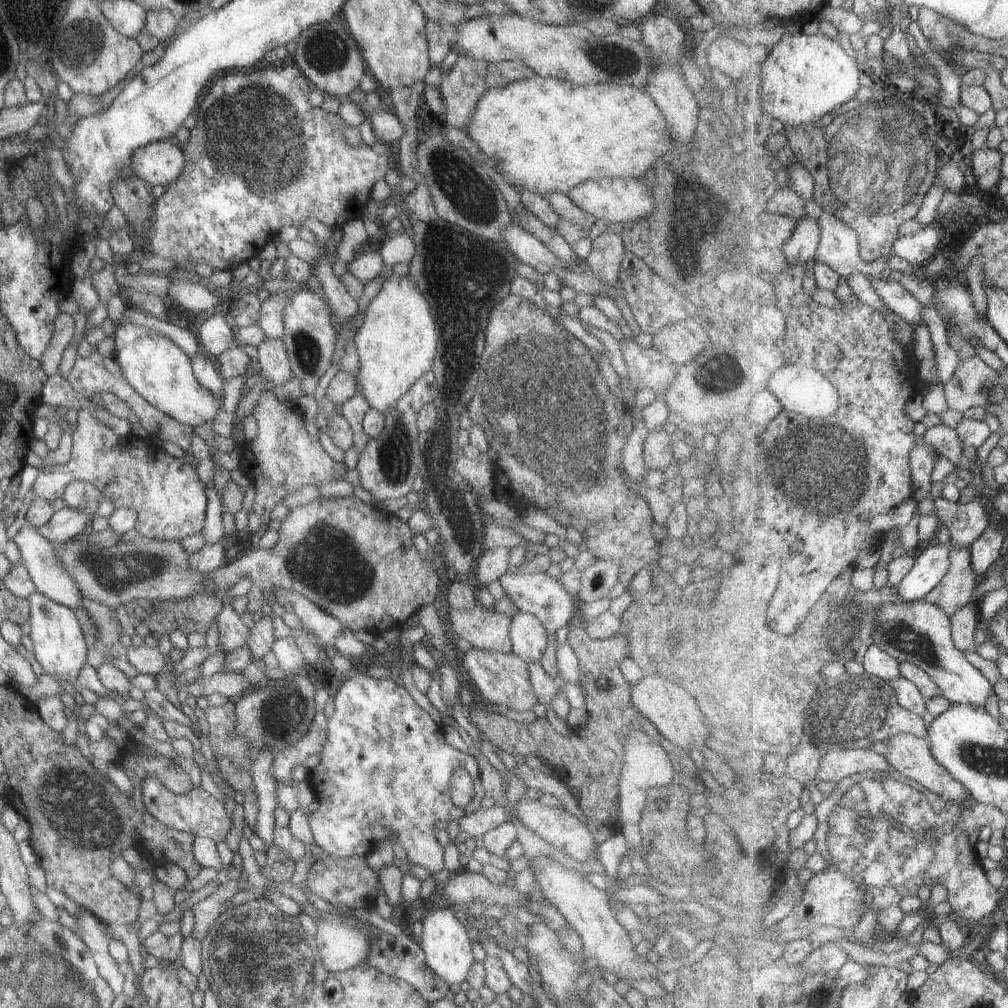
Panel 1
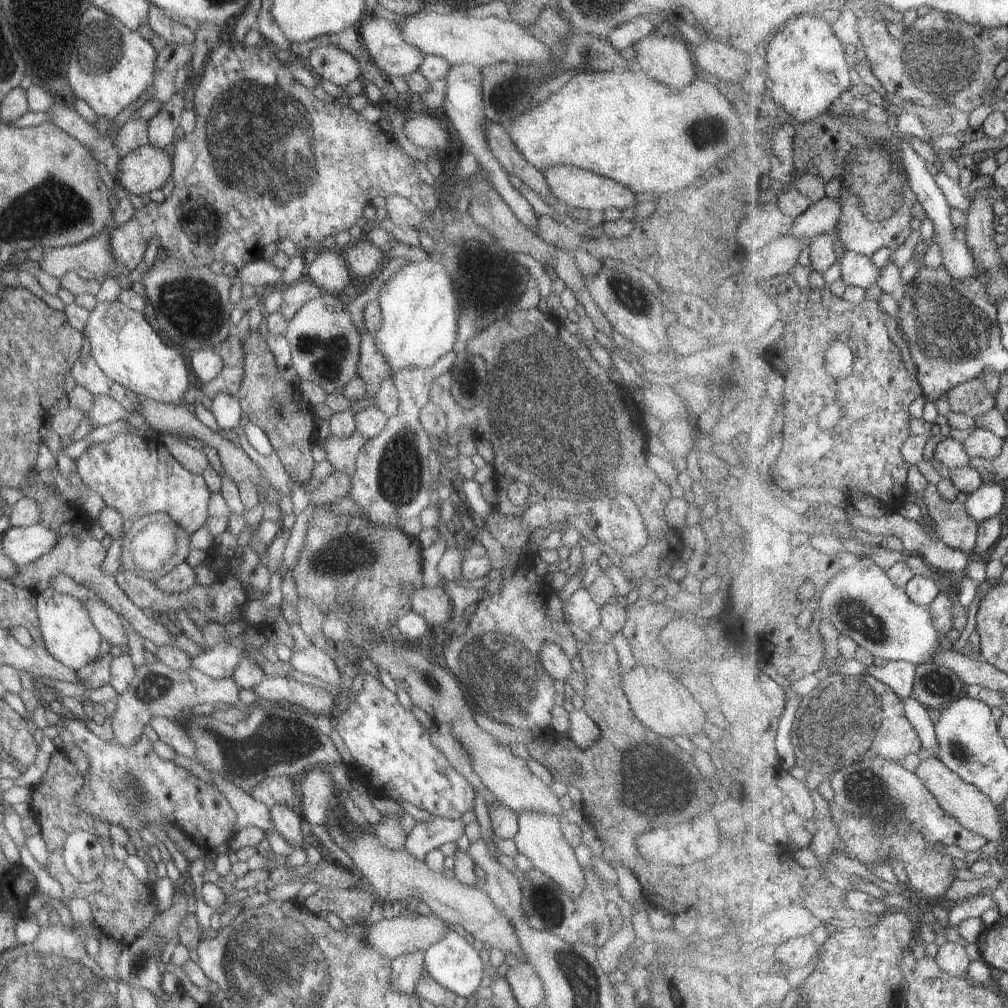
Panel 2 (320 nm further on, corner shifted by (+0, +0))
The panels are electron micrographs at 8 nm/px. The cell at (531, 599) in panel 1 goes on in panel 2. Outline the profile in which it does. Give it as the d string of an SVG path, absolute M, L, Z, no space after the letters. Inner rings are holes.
M583 586L562 602L562 612L568 622L571 622L571 626L575 625L587 633L600 624L598 607Z

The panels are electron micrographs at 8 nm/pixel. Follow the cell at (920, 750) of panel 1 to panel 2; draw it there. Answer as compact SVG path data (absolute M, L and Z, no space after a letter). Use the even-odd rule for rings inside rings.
M930 755L924 761L918 762L916 772L925 781L928 789L936 795L946 813L955 817L959 823L973 834L981 835L991 842L996 842L998 846L1003 844L1007 824L1003 822L1003 818L999 814L999 808L995 808L995 803L992 798L989 798L989 795L979 790L977 786L966 783L960 775L945 766L945 763L940 758L935 758L933 755Z

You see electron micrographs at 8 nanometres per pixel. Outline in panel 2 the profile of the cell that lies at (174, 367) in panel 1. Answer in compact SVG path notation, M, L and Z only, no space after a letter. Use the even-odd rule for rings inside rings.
M117 299L96 303L89 311L81 334L89 342L90 356L107 378L153 402L182 403L182 394L190 384L188 368L183 364L177 347L160 340L141 312L123 306Z

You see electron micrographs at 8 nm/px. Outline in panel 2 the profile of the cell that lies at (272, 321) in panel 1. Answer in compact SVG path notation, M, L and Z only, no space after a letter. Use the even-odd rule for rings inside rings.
M309 278L297 279L288 284L282 292L282 301L277 311L283 315L283 318L289 320L303 304L321 294L323 294L323 290Z

